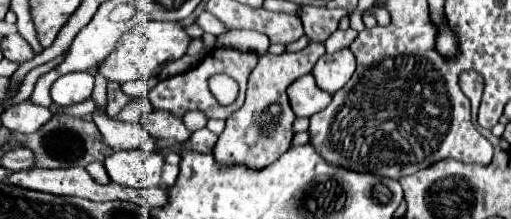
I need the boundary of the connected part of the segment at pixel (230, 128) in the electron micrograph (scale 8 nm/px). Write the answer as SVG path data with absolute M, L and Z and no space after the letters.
M310 43L298 53L282 53L282 55L260 55L258 65L250 73L248 91L244 105L226 119L226 129L220 133L212 155L220 165L244 163L252 171L260 171L278 159L282 153L290 149L290 141L294 137L292 123L296 119L290 109L286 87L294 83L298 77L310 73L316 61L324 55L322 43Z

